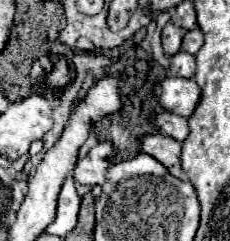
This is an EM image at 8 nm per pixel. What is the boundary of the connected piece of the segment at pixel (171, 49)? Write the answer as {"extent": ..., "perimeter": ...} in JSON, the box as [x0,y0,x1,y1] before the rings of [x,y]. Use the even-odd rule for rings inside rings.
{"extent":[163,22,183,56],"perimeter":[[[167,22],[163,28],[163,50],[167,56],[175,56],[181,50],[181,42],[183,42],[183,28],[177,28],[173,22]]]}

